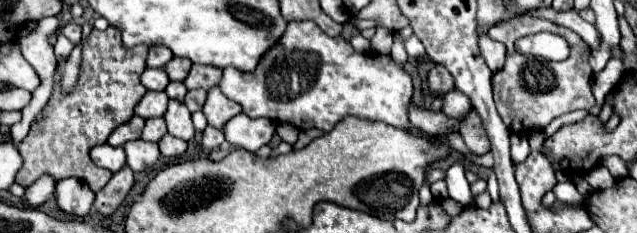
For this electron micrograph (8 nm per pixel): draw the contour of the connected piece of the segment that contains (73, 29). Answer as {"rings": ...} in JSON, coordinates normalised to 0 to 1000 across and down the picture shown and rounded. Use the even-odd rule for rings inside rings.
{"rings":[[[108,94],[108,103],[102,103],[102,112],[96,112],[91,120],[89,137],[85,137],[77,159],[77,180],[85,202],[88,185],[88,167],[94,146],[102,146],[115,189],[124,189],[127,180],[127,112],[121,103],[121,94]]]}

